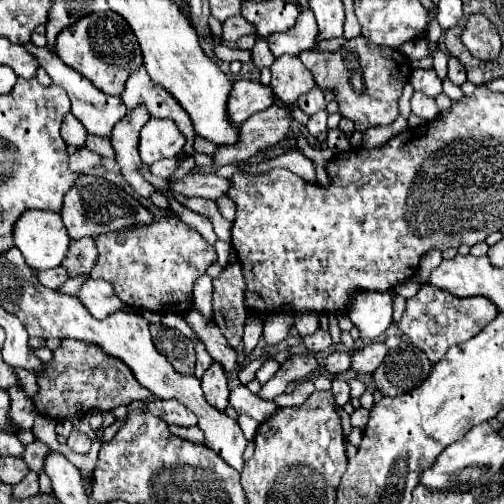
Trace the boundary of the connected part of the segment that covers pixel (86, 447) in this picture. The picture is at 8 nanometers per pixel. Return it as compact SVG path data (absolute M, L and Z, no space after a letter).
M72 431L70 437L68 437L68 441L66 441L66 445L68 445L72 451L84 455L84 453L90 451L90 437L88 437L86 433L82 433L82 431Z

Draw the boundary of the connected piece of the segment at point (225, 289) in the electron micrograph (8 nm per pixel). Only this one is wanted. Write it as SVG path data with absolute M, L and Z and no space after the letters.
M238 261L224 269L218 279L214 279L216 325L234 349L242 343L244 321L248 317L244 309L244 287L246 281Z

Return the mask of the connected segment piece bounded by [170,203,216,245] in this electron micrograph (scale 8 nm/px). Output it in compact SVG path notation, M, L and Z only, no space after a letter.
M174 203L174 205L170 205L176 213L178 213L178 217L186 223L186 225L190 225L190 227L194 227L196 231L200 231L200 235L208 241L208 243L216 243L216 233L214 233L214 229L212 229L212 223L208 221L208 219L204 219L202 215L198 215L198 213L194 213L194 211L190 211L190 209L186 209L186 207L182 207L182 205L178 205L178 203Z

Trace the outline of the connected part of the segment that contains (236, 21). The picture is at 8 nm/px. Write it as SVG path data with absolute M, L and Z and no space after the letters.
M242 15L226 19L222 23L222 27L224 27L224 41L236 41L242 35L254 35L256 37L256 27L252 23L248 23Z

